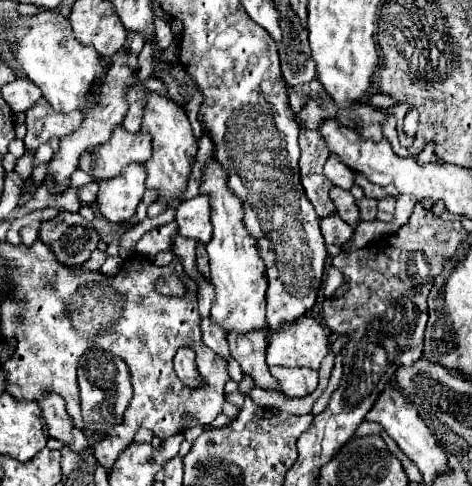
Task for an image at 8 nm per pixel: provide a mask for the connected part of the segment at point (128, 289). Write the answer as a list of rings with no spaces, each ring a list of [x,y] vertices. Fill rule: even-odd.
[[[132,254],[130,262],[126,262],[120,268],[120,274],[116,276],[116,282],[120,282],[120,286],[110,278],[112,288],[118,288],[120,292],[120,300],[118,308],[112,308],[112,320],[102,320],[100,324],[100,348],[112,352],[114,356],[120,356],[128,364],[133,386],[126,426],[116,426],[108,436],[104,436],[100,442],[94,442],[92,446],[98,462],[104,468],[112,468],[122,450],[128,448],[130,442],[134,440],[138,428],[152,430],[164,442],[166,438],[184,432],[182,424],[184,412],[190,412],[200,424],[210,424],[222,412],[224,384],[230,380],[230,374],[226,370],[226,360],[218,356],[214,350],[210,350],[200,338],[200,314],[196,314],[198,286],[184,276],[182,264],[174,260],[168,266],[168,276],[178,276],[186,286],[186,294],[184,296],[158,294],[156,284],[162,276],[166,276],[166,268],[156,268],[146,258],[144,260],[142,258],[144,256],[140,254]],[[178,346],[194,348],[198,372],[208,382],[204,388],[192,390],[178,380],[172,368],[172,358]]]

